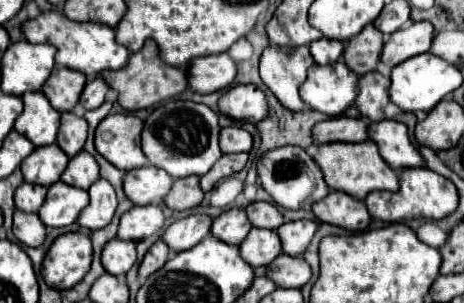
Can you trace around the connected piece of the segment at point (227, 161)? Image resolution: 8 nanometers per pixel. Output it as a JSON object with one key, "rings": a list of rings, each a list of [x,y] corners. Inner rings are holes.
{"rings":[[[224,154],[216,166],[212,166],[212,170],[208,174],[204,174],[200,178],[200,186],[204,192],[212,190],[222,178],[232,176],[234,172],[240,172],[248,162],[248,154]]]}

